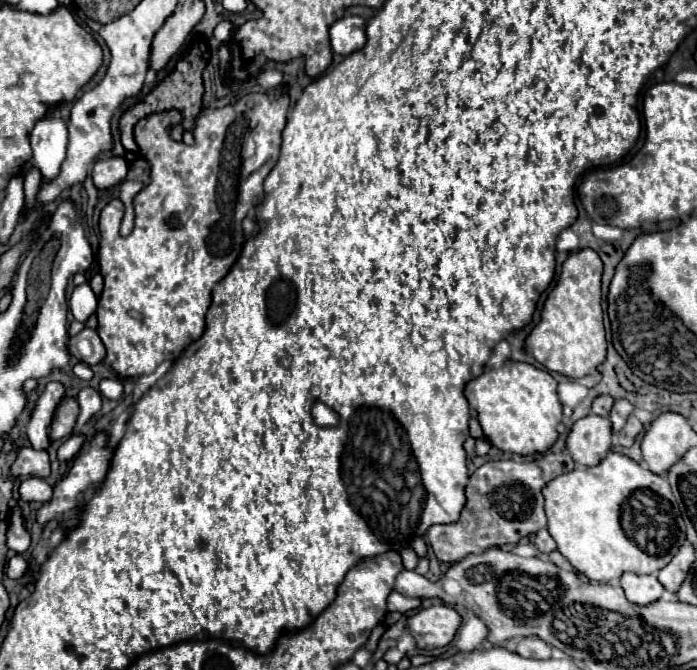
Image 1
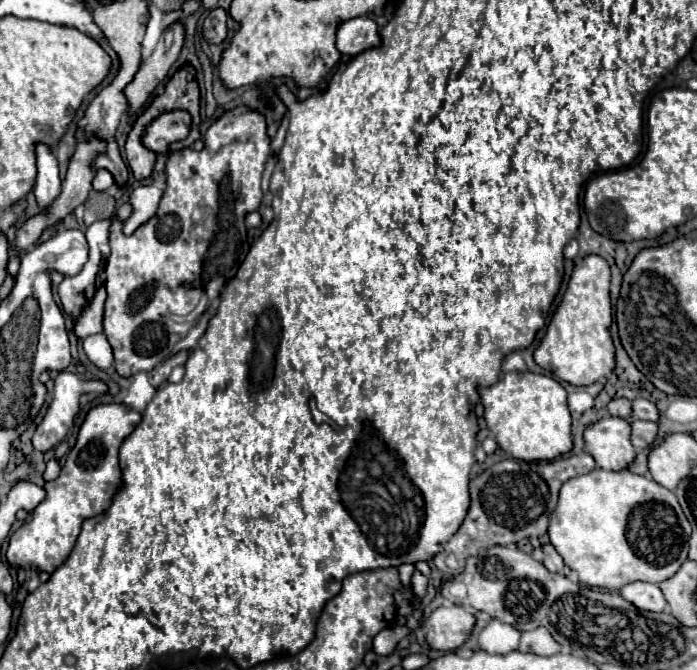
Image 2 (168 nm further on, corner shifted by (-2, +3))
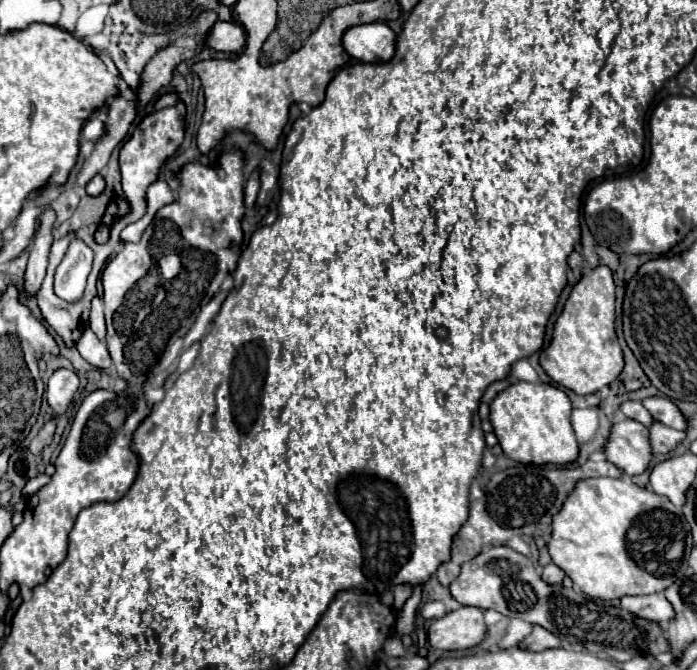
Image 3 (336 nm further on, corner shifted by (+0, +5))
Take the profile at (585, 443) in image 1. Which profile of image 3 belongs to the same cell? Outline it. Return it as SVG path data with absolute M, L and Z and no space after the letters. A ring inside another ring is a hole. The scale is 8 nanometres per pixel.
M633 419L615 423L605 445L605 455L631 477L643 473L653 455L653 449L649 447L649 429Z

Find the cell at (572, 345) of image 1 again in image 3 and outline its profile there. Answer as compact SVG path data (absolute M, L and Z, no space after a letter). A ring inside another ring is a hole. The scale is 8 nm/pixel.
M605 265L585 273L573 287L557 323L549 347L539 357L545 373L577 395L595 393L611 385L625 367L615 333L615 283Z

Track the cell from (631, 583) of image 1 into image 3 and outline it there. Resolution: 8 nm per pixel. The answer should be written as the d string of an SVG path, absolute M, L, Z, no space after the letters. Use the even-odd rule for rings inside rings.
M663 593L643 595L643 597L623 597L621 607L641 619L649 619L661 625L667 625L675 615L671 603L665 599Z

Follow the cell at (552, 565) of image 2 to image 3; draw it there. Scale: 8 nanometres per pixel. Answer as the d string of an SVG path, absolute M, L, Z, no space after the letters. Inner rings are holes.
M549 563L547 567L543 567L541 577L543 577L543 579L545 579L545 583L549 583L549 585L561 585L561 583L563 583L563 579L565 579L565 573L563 573L557 565Z

